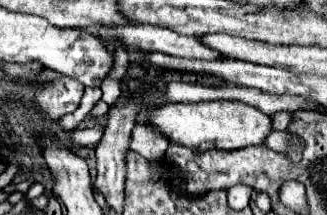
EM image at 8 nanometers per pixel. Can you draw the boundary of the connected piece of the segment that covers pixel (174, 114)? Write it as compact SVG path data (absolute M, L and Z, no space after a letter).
M217 100L217 102L197 102L197 104L165 104L151 112L149 124L155 126L167 140L179 142L195 150L237 150L245 146L259 146L273 130L271 116L265 116L259 108L241 104L239 100Z

